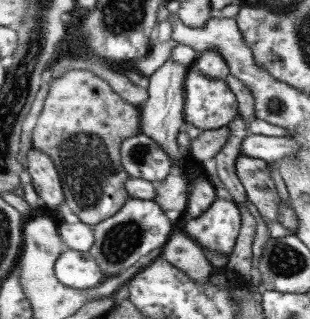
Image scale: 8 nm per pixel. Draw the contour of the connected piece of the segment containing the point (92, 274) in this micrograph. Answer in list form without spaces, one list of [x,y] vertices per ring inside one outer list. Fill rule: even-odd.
[[[67,250],[55,258],[53,273],[65,287],[71,289],[91,289],[103,278],[89,251]]]

